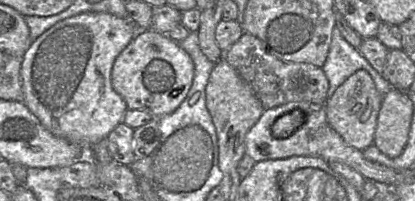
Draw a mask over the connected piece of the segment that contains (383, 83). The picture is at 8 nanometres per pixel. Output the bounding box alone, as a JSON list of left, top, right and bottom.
[321,26,393,98]

